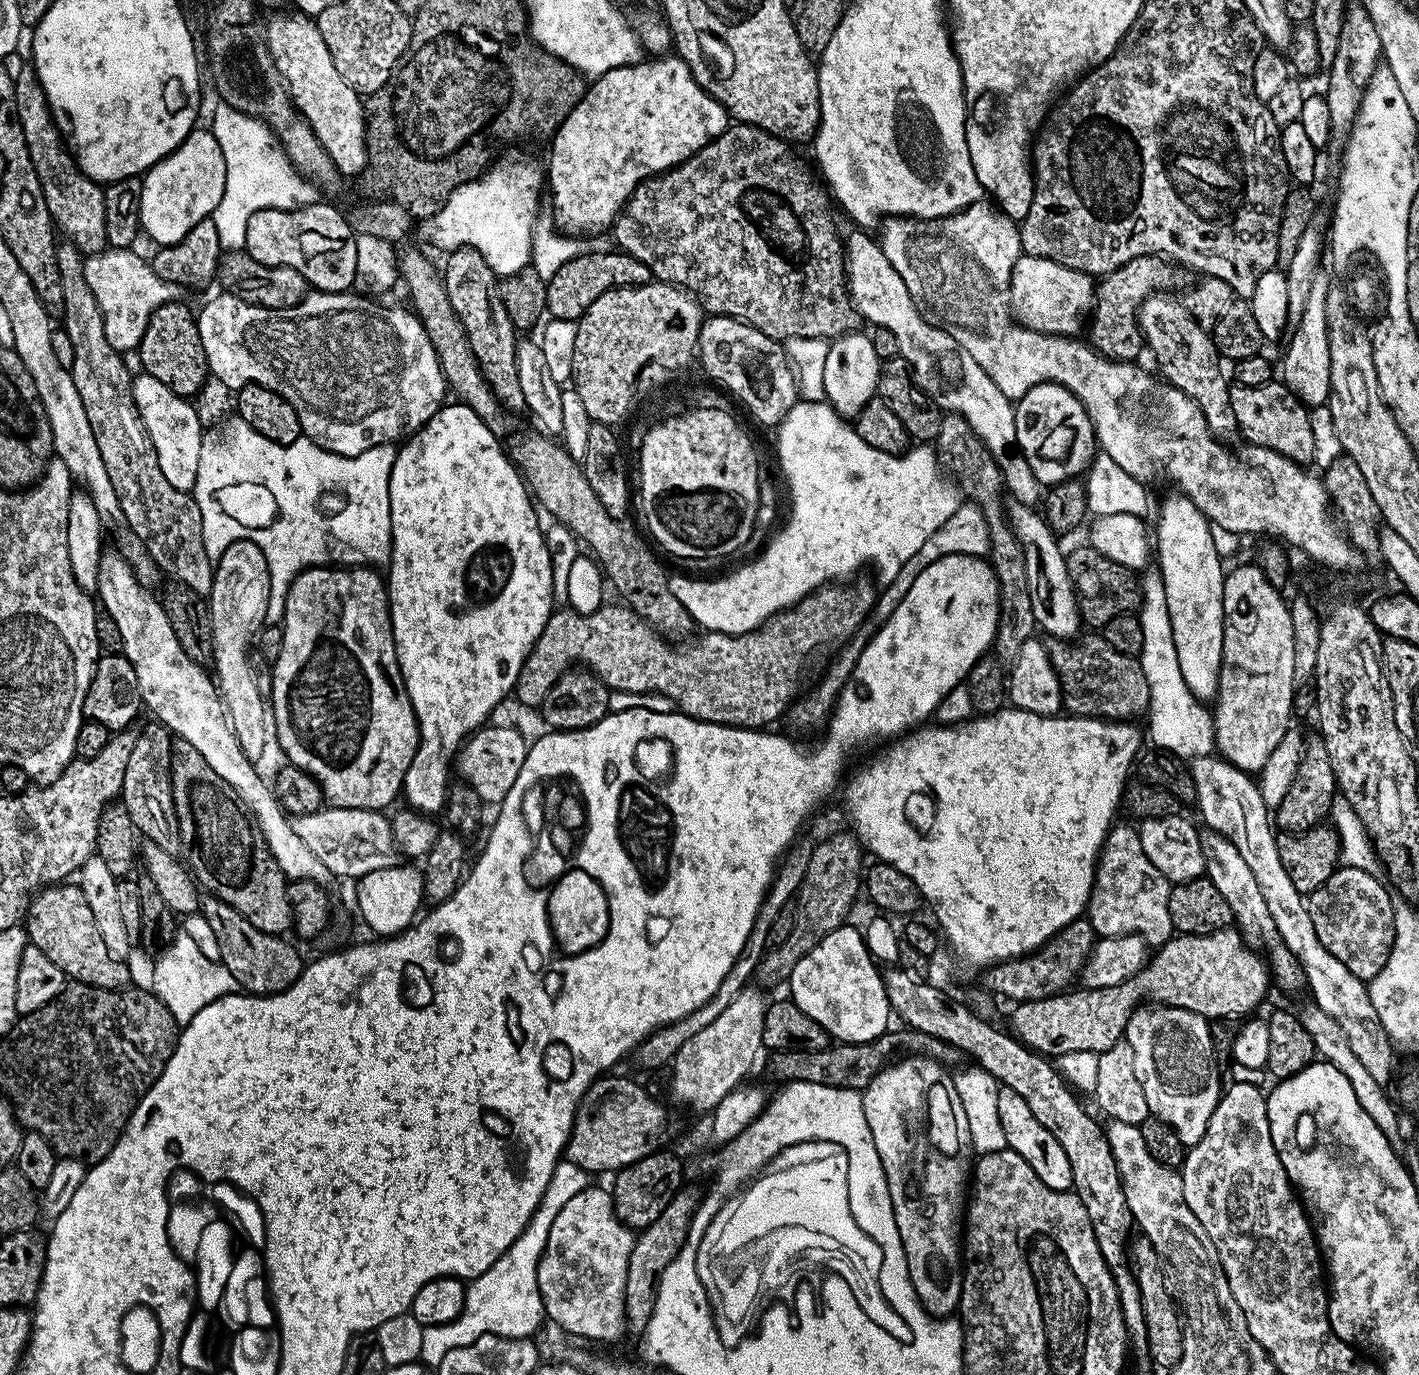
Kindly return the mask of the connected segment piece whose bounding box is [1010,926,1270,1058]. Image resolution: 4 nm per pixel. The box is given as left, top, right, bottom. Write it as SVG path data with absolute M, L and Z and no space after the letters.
M1235 927L1201 936L1176 934L1151 953L1148 963L1134 978L1118 986L1080 986L1059 996L1016 1004L1010 1028L1016 1039L1042 1056L1070 1058L1075 1052L1099 1054L1124 1039L1132 1013L1141 1006L1190 1010L1212 1022L1223 1016L1244 1018L1255 1013L1252 1011L1263 1002L1268 984L1270 988L1270 969L1265 957L1245 942Z

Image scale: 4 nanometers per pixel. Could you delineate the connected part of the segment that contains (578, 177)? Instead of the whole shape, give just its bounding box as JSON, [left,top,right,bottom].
[546,54,730,234]

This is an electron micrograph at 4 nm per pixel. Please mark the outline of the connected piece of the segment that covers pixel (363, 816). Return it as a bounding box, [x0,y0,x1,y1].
[292,806,398,878]

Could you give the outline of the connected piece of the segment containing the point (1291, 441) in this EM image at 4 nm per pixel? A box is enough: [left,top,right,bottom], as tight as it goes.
[1230,382,1315,466]

